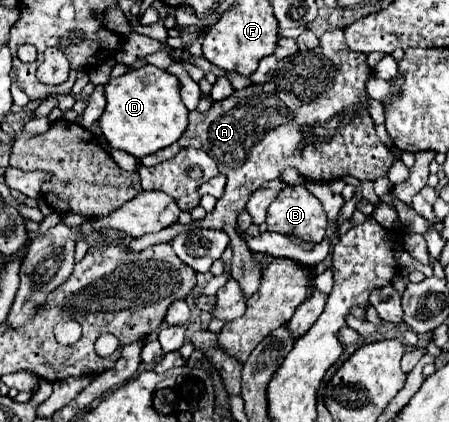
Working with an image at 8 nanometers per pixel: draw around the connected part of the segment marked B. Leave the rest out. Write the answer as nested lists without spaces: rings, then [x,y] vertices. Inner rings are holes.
[[[301,184],[283,188],[267,210],[269,230],[313,244],[323,240],[327,224],[329,218],[321,202]]]

